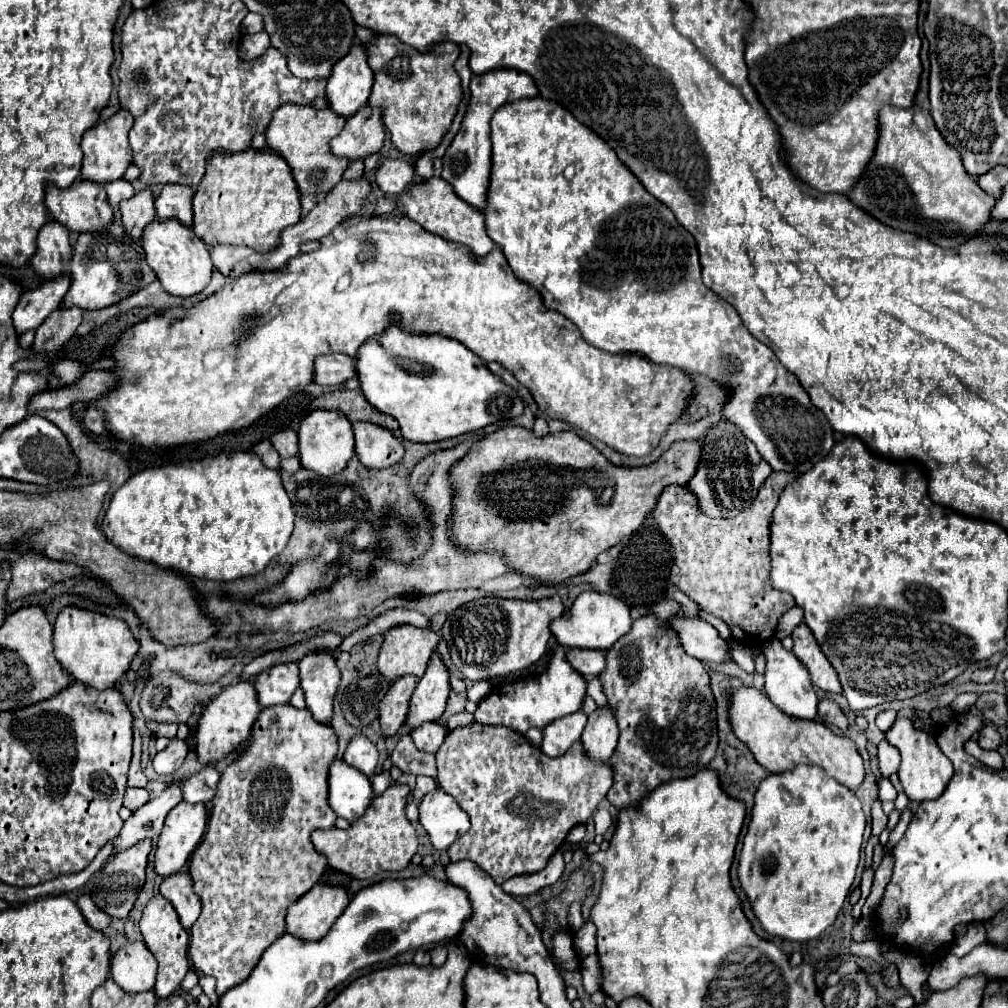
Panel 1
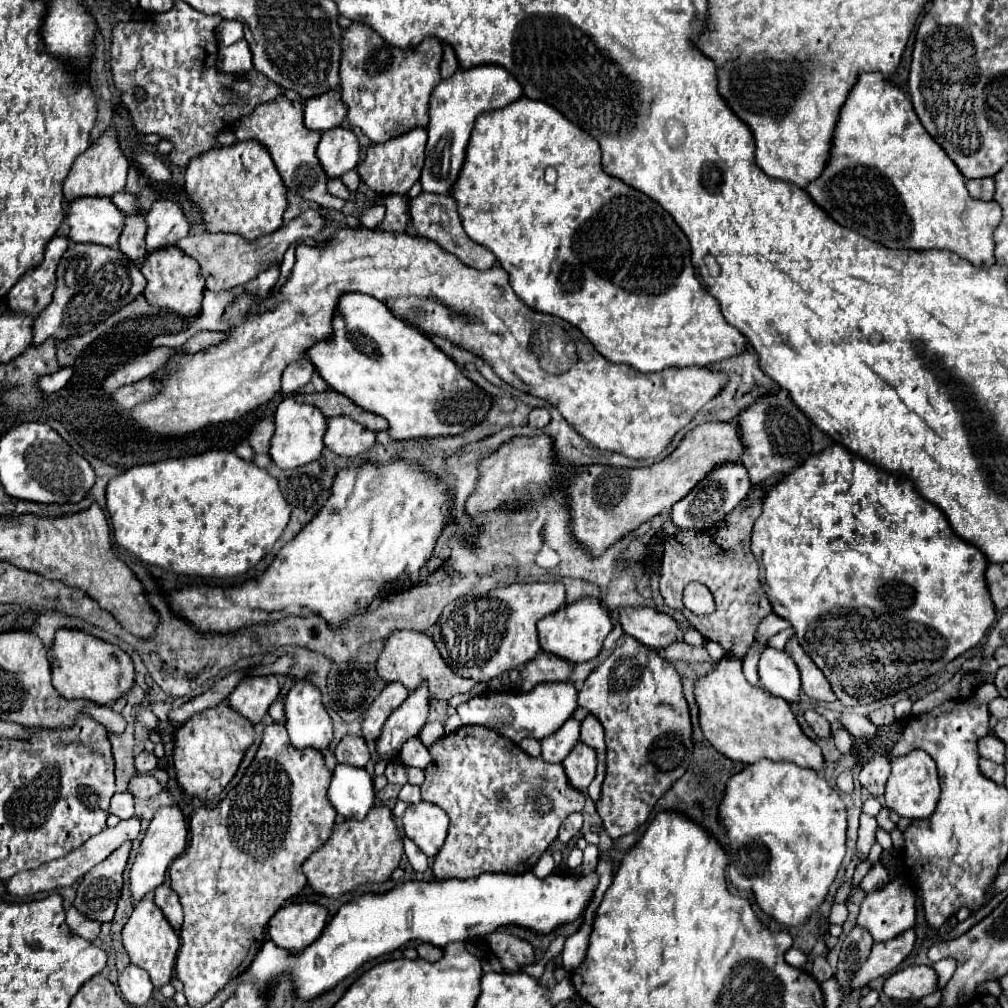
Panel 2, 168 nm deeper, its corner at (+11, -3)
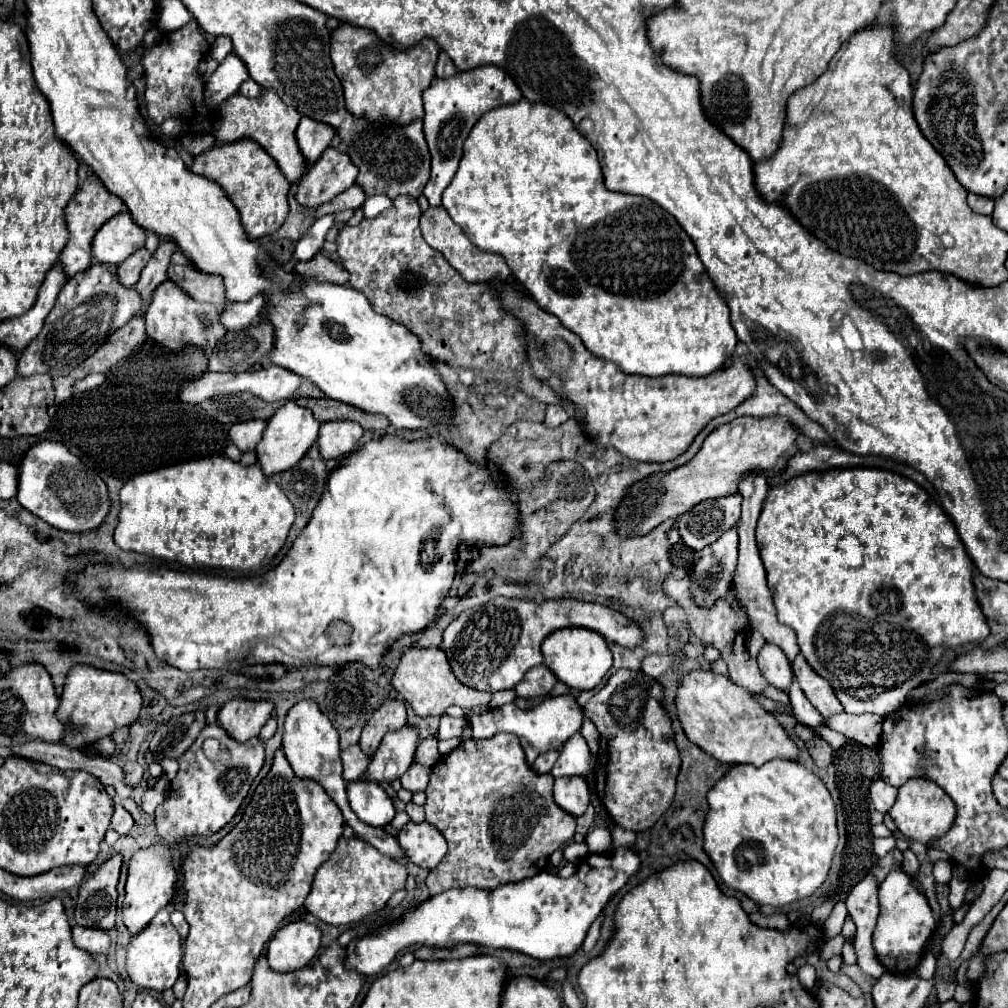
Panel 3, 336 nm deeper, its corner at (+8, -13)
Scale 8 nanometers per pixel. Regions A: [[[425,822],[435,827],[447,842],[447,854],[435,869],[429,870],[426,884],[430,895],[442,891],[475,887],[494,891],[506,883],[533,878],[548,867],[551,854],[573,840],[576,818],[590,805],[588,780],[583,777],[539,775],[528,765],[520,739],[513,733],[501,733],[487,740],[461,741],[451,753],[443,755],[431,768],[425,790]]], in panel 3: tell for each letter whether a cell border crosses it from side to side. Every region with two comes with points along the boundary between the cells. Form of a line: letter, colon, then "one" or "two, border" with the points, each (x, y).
A: two, border (554, 778), (552, 785), (553, 801), (575, 818)

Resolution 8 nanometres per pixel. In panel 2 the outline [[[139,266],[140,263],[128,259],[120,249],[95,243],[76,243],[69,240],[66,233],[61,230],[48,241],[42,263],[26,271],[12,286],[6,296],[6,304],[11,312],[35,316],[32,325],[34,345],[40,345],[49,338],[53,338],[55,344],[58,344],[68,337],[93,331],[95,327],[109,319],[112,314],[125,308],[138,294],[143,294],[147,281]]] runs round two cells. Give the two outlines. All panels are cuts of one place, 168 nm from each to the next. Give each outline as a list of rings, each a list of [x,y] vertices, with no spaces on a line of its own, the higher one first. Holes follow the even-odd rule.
[[[64,231],[56,232],[48,241],[40,265],[26,271],[6,296],[9,311],[19,315],[38,316],[50,301],[56,285],[58,262],[68,249]]]
[[[68,240],[68,249],[56,268],[52,301],[34,318],[34,345],[40,345],[49,338],[58,344],[68,337],[86,334],[125,308],[138,294],[143,294],[146,287],[147,281],[139,266],[140,263],[128,259],[120,249]]]

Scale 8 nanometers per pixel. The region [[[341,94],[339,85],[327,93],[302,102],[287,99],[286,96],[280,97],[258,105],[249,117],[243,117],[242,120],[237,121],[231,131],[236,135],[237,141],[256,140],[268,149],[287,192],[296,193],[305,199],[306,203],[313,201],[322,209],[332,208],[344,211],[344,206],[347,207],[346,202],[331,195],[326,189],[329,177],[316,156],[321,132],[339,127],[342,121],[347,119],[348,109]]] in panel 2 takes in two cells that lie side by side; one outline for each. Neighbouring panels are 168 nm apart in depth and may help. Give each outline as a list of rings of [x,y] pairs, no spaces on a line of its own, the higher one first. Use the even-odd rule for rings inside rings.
[[[341,86],[304,101],[304,123],[308,129],[328,131],[347,119],[348,109],[342,99]]]
[[[283,96],[258,105],[249,117],[243,117],[242,120],[237,121],[231,131],[236,135],[237,141],[256,140],[268,149],[287,192],[296,193],[305,199],[306,203],[313,201],[322,209],[332,208],[344,211],[344,206],[347,207],[343,199],[331,195],[326,189],[329,177],[316,156],[321,131],[308,129],[305,125],[304,101],[293,101]]]

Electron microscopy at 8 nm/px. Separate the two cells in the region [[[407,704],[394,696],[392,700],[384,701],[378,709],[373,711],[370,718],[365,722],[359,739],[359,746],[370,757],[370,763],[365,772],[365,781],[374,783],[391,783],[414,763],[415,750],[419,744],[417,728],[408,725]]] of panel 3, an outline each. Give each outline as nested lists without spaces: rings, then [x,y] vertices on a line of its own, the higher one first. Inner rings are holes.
[[[394,696],[392,700],[384,701],[373,711],[365,722],[359,739],[359,746],[365,755],[372,757],[378,751],[384,735],[397,731],[408,725],[407,704]]]
[[[411,725],[385,734],[378,751],[370,757],[365,781],[381,784],[401,778],[414,763],[419,740],[417,728]]]

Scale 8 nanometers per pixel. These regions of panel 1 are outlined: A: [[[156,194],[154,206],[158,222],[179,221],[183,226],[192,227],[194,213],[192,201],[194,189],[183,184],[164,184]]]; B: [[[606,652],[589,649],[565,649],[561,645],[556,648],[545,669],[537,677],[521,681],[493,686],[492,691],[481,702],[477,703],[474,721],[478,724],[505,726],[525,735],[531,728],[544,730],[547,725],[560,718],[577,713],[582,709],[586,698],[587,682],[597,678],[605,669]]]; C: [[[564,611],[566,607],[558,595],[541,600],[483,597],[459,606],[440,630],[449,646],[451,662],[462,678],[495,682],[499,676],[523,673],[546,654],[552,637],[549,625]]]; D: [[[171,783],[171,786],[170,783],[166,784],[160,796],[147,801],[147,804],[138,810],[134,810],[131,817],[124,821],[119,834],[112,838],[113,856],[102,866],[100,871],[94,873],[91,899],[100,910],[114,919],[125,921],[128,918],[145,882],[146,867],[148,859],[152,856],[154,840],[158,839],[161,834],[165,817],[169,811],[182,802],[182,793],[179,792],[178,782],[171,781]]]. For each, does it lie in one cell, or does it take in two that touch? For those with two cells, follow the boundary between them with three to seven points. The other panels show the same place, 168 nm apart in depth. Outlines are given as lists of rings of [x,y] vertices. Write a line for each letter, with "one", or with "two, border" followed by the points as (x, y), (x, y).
A: one
B: two, border (566, 649), (562, 655), (563, 658), (587, 681)
C: one
D: two, border (153, 841), (150, 838), (141, 839), (127, 849), (113, 855)

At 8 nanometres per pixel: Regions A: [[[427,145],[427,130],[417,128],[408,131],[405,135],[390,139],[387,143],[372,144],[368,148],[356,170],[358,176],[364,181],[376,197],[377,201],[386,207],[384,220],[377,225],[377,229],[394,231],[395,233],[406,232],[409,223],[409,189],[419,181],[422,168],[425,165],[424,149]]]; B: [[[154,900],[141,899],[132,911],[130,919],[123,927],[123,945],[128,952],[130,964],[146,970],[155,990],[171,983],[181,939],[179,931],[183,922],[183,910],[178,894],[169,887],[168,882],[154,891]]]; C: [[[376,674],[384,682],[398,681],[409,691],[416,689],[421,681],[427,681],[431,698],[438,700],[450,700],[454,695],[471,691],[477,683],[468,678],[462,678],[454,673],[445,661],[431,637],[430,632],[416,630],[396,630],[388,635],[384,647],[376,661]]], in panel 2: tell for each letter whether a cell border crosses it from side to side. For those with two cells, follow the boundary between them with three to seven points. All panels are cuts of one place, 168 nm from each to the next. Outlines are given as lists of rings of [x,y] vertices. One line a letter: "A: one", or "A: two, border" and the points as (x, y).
A: two, border (406, 196), (395, 193), (378, 197)
B: two, border (154, 900), (153, 902), (163, 913), (165, 919), (178, 932)
C: one

